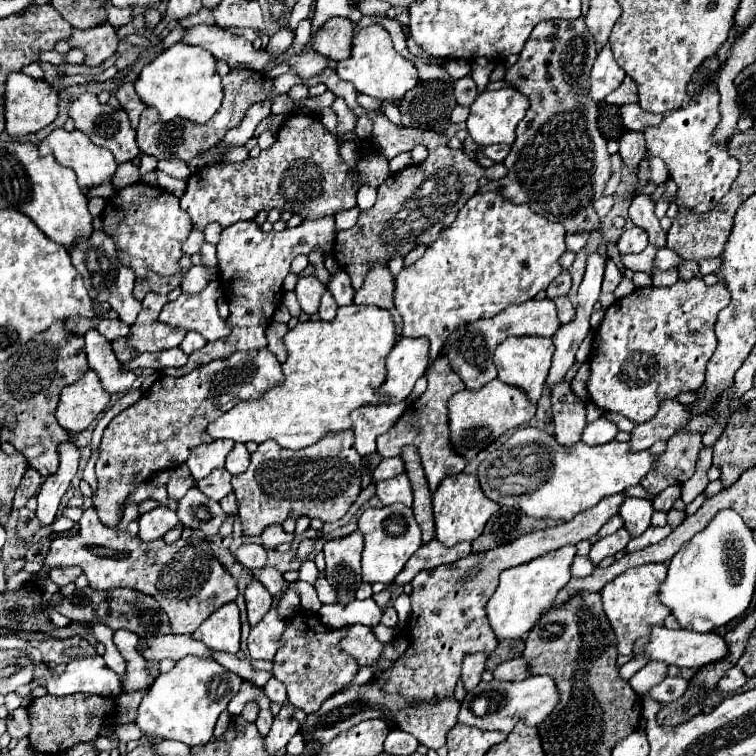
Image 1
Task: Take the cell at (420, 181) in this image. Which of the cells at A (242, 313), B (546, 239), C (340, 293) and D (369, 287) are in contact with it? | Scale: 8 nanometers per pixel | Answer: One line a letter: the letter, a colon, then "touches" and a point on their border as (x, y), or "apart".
A: touches (333, 243)
B: touches (453, 219)
C: touches (349, 277)
D: touches (367, 273)

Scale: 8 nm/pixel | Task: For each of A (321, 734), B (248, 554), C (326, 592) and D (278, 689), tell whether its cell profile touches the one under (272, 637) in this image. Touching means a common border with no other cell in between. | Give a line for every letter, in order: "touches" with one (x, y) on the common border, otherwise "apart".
A: apart
B: apart
C: apart
D: apart

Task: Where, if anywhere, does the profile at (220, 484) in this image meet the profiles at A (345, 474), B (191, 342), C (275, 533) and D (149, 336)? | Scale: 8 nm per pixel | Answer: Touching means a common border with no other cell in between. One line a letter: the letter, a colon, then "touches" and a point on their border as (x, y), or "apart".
A: touches (231, 484)
B: apart
C: apart
D: apart

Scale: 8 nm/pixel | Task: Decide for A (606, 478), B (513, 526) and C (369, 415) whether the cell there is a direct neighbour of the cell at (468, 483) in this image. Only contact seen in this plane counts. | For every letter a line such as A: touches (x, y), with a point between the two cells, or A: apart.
A: touches (485, 494)
B: touches (486, 524)
C: apart

